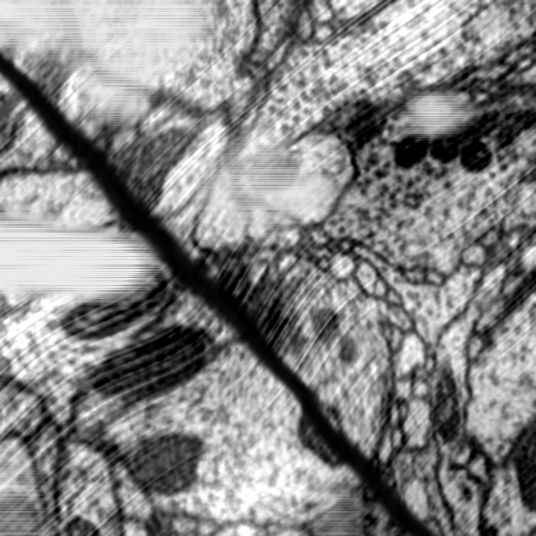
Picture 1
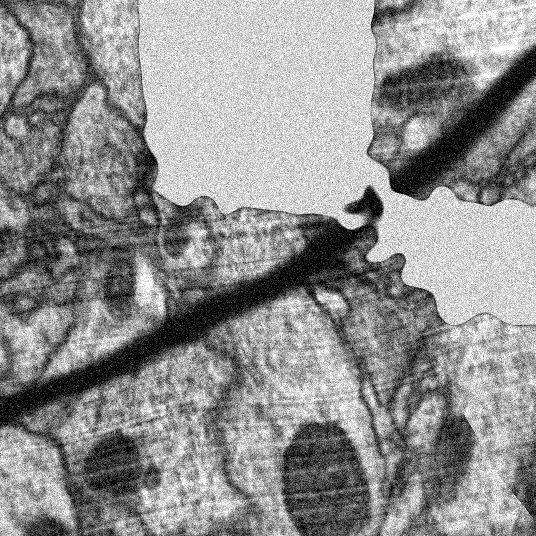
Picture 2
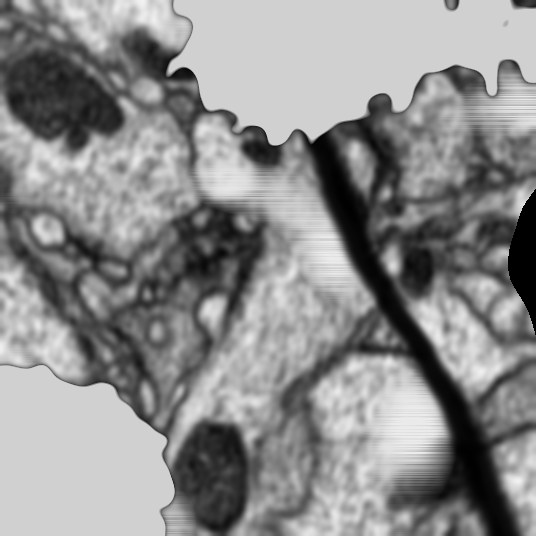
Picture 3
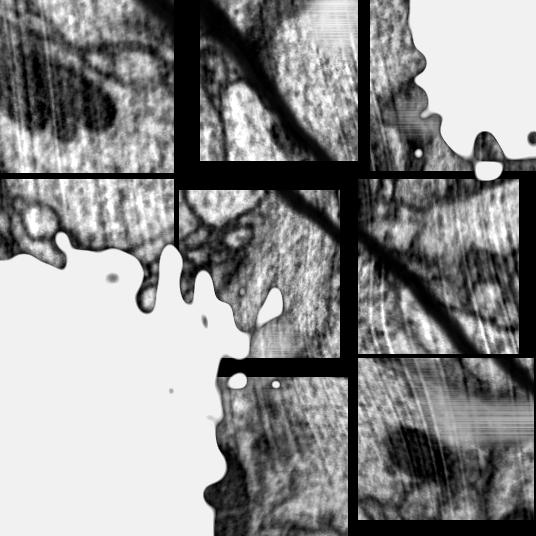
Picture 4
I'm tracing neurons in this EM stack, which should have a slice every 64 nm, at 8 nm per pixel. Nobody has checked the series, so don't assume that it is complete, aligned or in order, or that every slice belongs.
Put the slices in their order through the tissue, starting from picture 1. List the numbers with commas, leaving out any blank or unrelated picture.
1, 4, 3, 2

